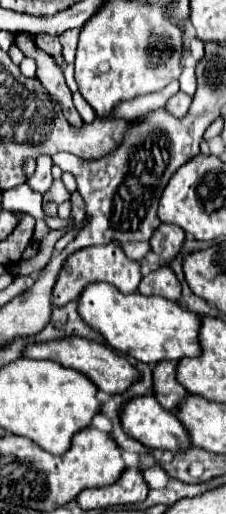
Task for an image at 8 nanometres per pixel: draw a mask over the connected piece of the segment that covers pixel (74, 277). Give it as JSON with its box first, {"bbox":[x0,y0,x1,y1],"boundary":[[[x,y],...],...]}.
{"bbox":[53,243,141,305],"boundary":[[[107,243],[107,245],[93,245],[85,247],[81,251],[75,251],[75,255],[69,255],[65,261],[65,267],[61,267],[61,275],[57,277],[57,283],[53,287],[53,305],[65,305],[69,301],[75,301],[85,285],[93,281],[105,281],[115,285],[121,293],[135,293],[137,285],[141,281],[139,263],[129,259],[119,245]]]}

